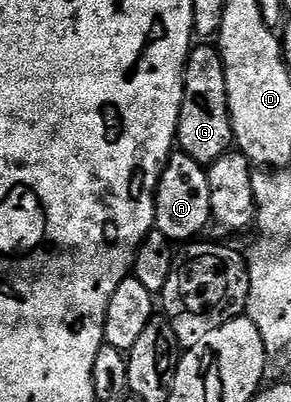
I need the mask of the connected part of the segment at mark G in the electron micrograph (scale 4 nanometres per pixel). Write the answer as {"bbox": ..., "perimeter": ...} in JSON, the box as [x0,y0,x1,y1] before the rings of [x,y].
{"bbox":[176,45,234,165],"perimeter":[[[213,45],[194,46],[185,63],[185,92],[179,113],[176,146],[202,165],[214,163],[223,153],[234,150],[233,121],[229,117],[227,77],[221,52]]]}

